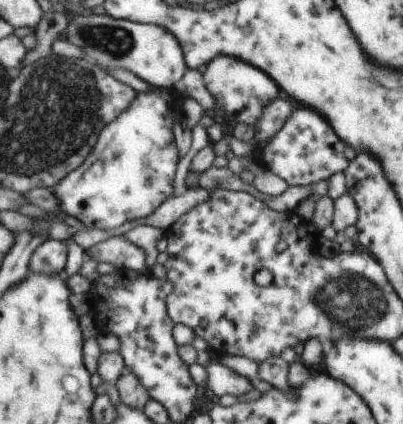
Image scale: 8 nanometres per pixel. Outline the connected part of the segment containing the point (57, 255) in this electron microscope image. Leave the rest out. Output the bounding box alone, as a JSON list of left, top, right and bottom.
[30,239,70,274]

